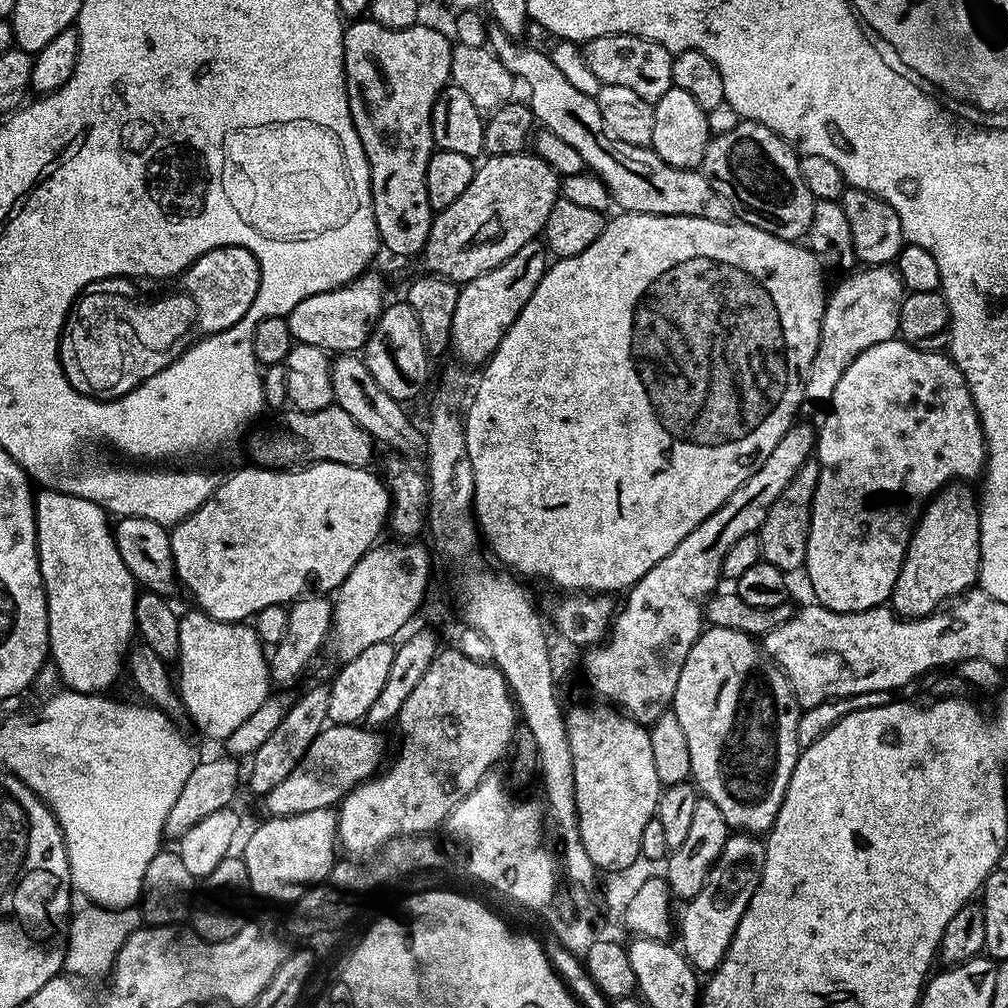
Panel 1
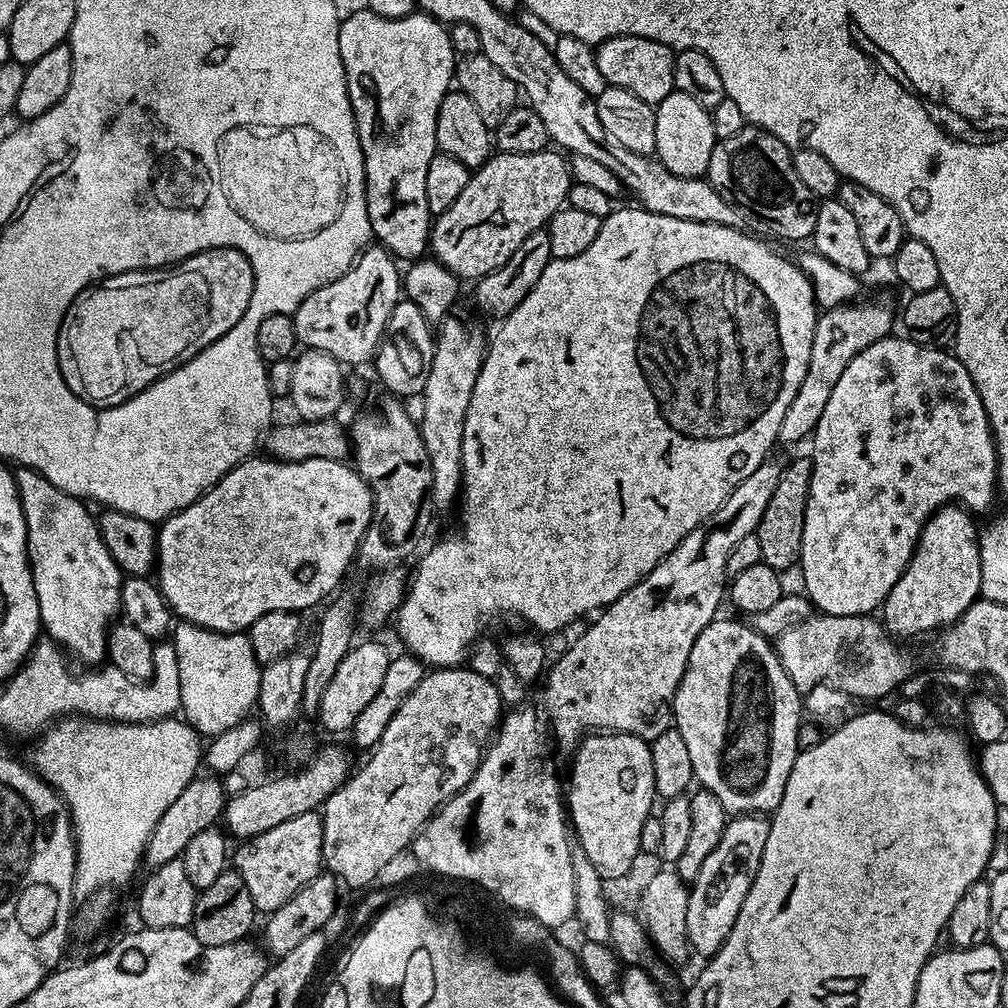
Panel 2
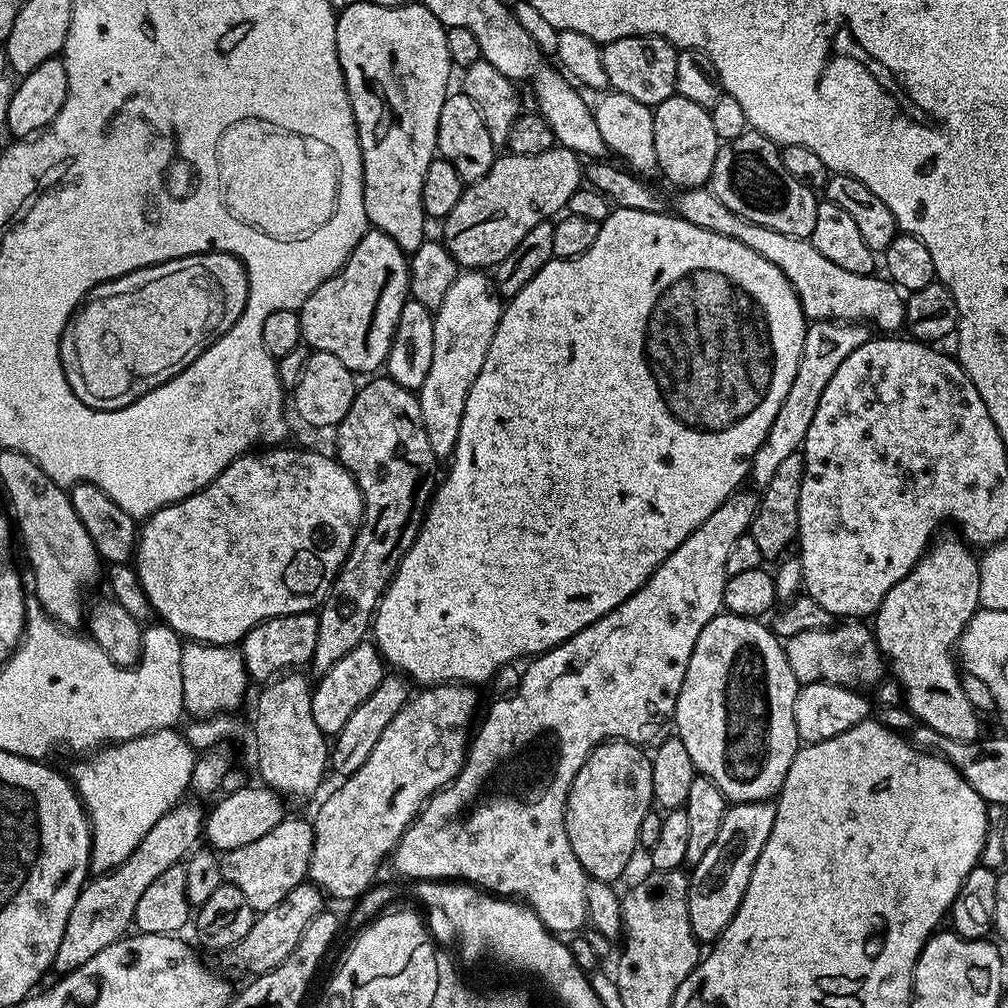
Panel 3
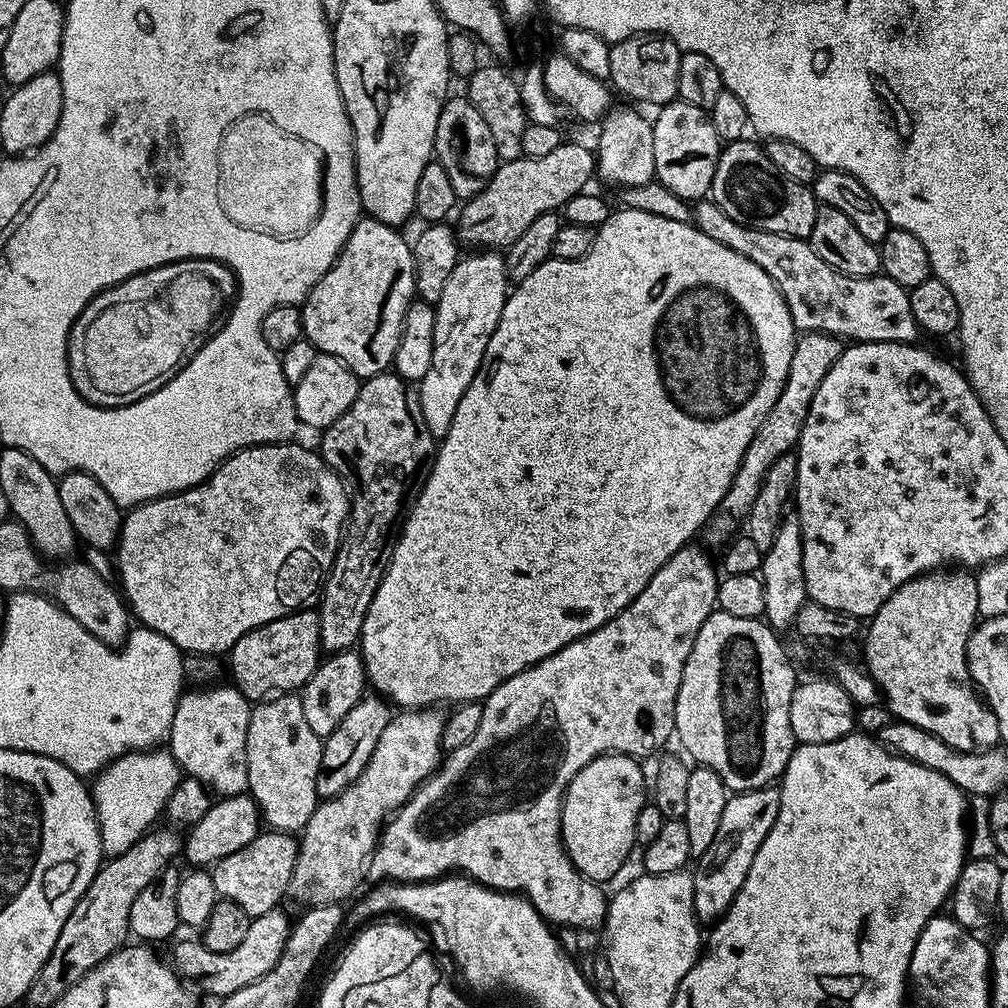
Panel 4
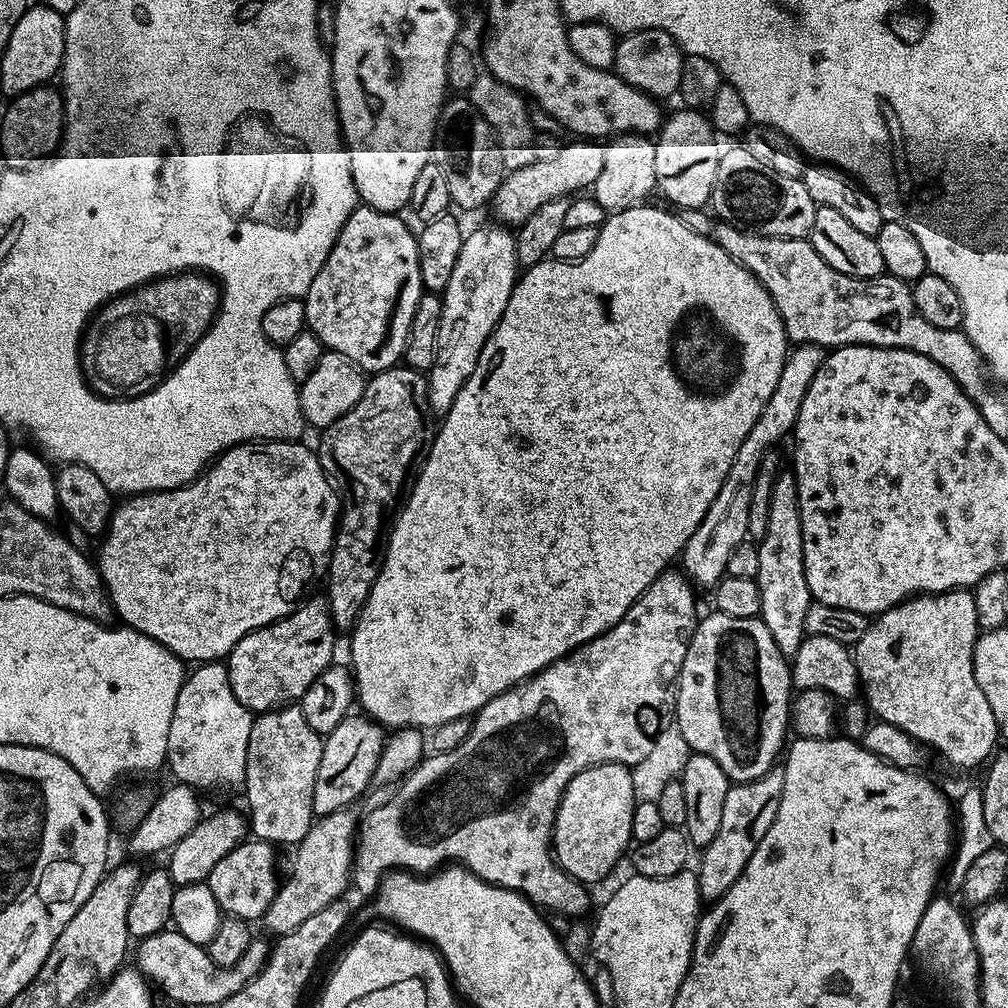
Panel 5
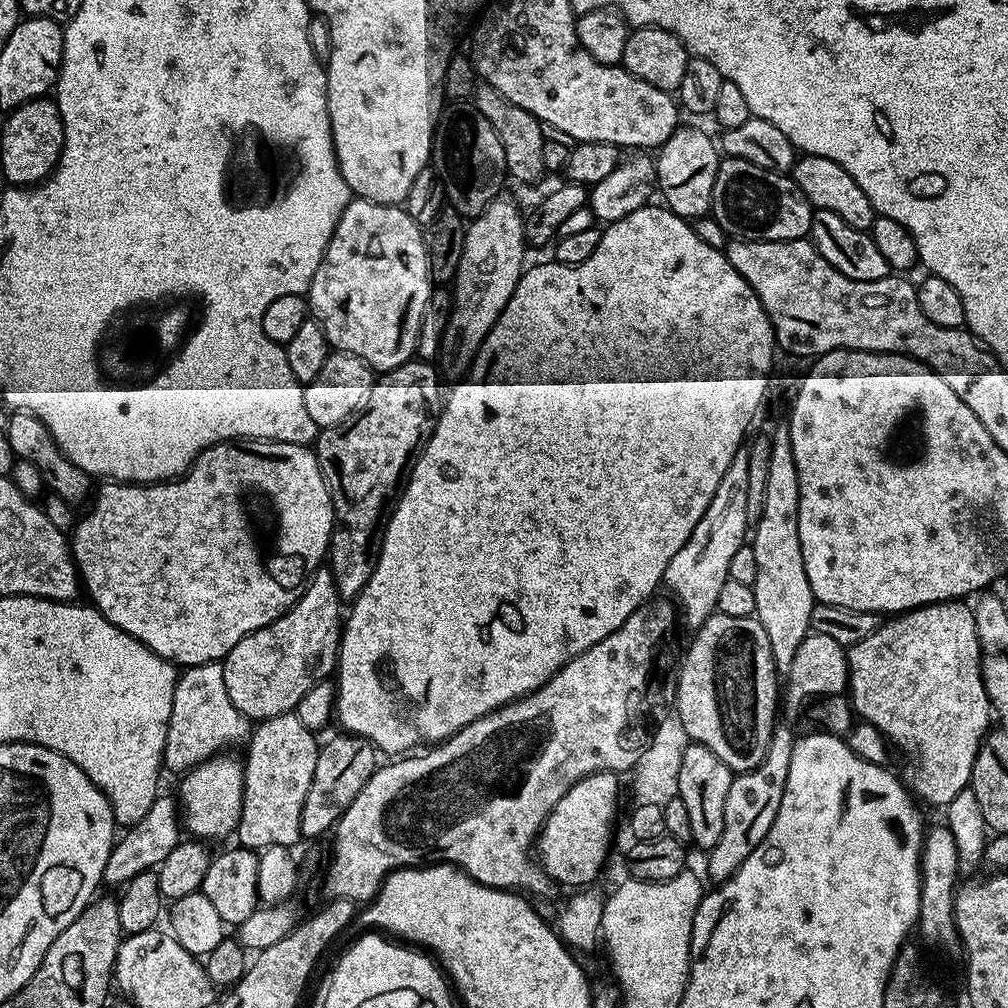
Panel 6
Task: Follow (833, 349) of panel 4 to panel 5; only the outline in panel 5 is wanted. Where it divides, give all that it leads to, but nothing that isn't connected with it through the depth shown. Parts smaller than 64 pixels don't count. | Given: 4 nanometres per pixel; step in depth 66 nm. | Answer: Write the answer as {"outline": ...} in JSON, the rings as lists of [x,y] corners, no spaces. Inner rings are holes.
{"outline":[[[798,344],[784,360],[778,386],[774,386],[774,394],[770,394],[770,402],[766,402],[762,414],[758,414],[758,422],[750,426],[750,434],[746,434],[742,446],[738,446],[738,454],[734,454],[734,462],[730,462],[730,470],[726,474],[726,482],[722,482],[722,490],[718,490],[718,498],[710,502],[706,518],[702,518],[698,530],[690,534],[684,547],[682,571],[697,589],[715,589],[726,575],[726,562],[730,562],[734,546],[749,539],[750,502],[762,458],[777,447],[776,443],[787,432],[789,435],[795,429],[798,410],[802,410],[802,398],[806,398],[806,390],[810,390],[810,382],[823,366],[825,355],[825,349],[818,344]]]}

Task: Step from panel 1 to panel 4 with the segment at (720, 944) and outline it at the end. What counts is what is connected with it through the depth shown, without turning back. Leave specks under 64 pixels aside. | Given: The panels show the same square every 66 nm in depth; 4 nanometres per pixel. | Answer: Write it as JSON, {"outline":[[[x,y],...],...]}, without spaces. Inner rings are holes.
{"outline":[[[776,786],[729,795],[726,810],[722,810],[722,818],[718,822],[718,834],[714,834],[714,842],[710,842],[710,846],[698,857],[697,864],[700,865],[692,872],[697,920],[715,922],[734,902],[738,890],[742,890],[742,882],[746,882],[746,874],[750,874],[750,862],[754,862],[754,854],[758,854],[762,842],[766,842],[766,834],[770,834],[770,826],[774,826],[774,818],[778,818],[779,805],[780,790]]]}

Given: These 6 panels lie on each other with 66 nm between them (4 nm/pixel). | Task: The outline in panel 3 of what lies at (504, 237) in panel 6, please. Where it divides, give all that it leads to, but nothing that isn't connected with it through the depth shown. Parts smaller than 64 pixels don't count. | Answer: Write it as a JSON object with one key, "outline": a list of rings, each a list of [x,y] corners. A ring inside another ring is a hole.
{"outline":[[[464,270],[457,274],[454,286],[446,290],[442,306],[435,308],[432,317],[434,359],[430,361],[430,371],[418,395],[422,426],[430,441],[430,450],[434,450],[438,458],[451,457],[458,440],[458,426],[462,424],[462,410],[466,410],[466,394],[470,394],[470,386],[474,386],[482,362],[486,362],[486,350],[490,350],[494,330],[498,330],[502,300],[493,281],[484,276],[487,275],[480,270]]]}

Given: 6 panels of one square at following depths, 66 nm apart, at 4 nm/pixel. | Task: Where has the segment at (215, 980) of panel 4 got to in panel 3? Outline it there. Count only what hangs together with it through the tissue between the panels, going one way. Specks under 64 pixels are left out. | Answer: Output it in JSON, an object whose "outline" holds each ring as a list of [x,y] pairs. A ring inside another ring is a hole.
{"outline":[[[311,882],[294,886],[294,890],[290,890],[290,894],[286,894],[286,898],[282,898],[276,908],[270,909],[267,914],[257,915],[254,926],[250,926],[250,934],[246,934],[246,938],[221,955],[224,956],[220,960],[221,966],[228,972],[252,972],[248,974],[257,977],[286,962],[290,950],[300,941],[306,926],[310,926],[312,919],[322,911],[320,896],[321,889]]]}

